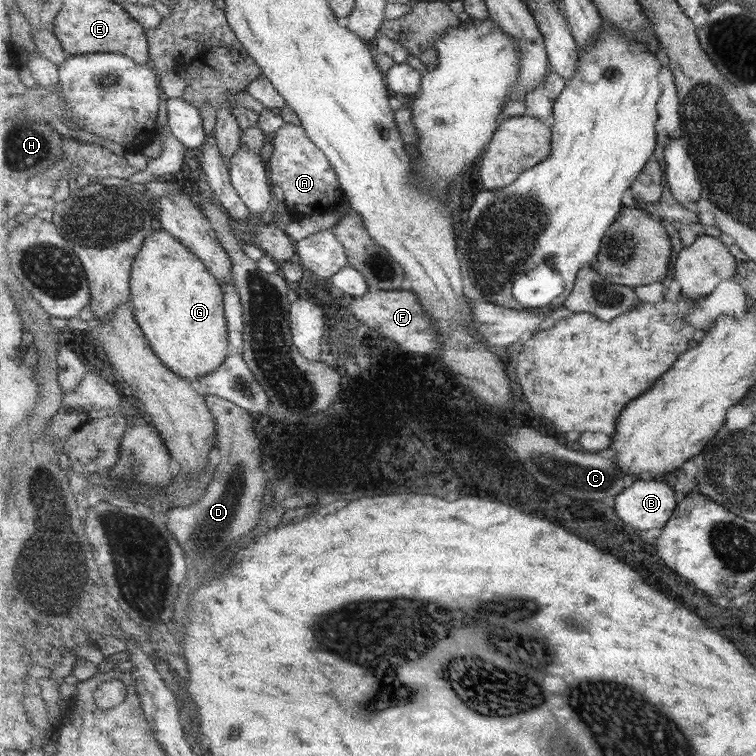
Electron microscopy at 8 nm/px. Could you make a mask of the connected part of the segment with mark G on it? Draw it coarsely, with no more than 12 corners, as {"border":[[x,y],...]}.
{"border":[[164,229],[136,257],[145,338],[191,382],[230,344],[220,280]]}

